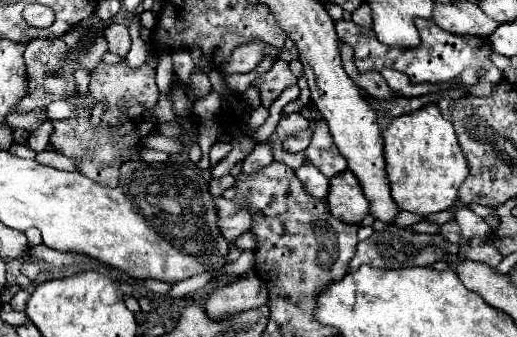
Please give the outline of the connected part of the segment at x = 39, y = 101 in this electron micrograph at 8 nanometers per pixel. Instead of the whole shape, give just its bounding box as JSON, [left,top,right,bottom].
[18,26,108,112]

